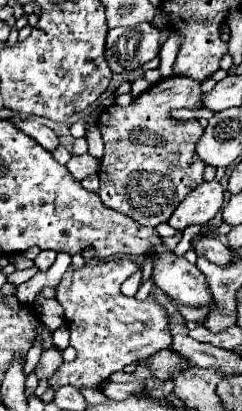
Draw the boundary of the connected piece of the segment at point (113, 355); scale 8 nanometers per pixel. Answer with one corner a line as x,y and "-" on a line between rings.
128,258
106,260
80,270
66,270
60,286
56,288
56,298
64,306
70,344
76,348
78,356
74,362
62,364
48,380
54,390
66,384
76,388
98,388
110,374
122,370
126,364
134,364
170,346
172,334
168,330
164,308
154,302
154,298
140,302
136,298
126,298
120,292
120,284
136,270
136,264

